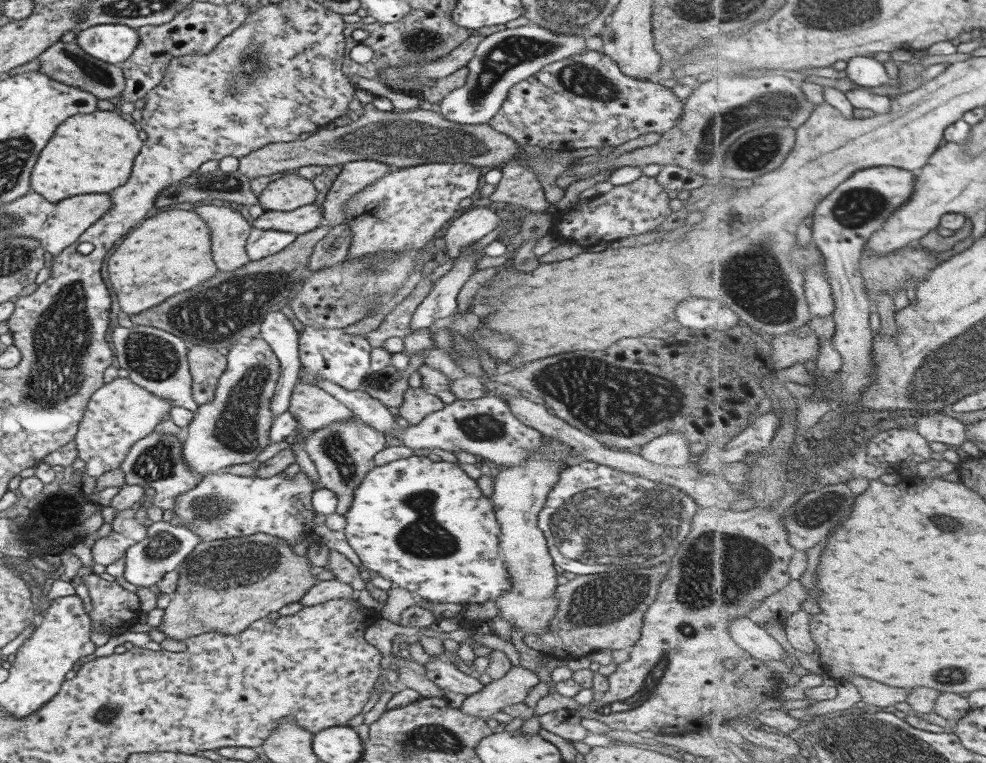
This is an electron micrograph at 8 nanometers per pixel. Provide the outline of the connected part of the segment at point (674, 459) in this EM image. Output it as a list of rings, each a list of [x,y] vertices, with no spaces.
[[[669,432],[642,445],[637,451],[648,462],[684,467],[684,462],[688,462],[690,444],[692,442],[687,440],[686,434]]]

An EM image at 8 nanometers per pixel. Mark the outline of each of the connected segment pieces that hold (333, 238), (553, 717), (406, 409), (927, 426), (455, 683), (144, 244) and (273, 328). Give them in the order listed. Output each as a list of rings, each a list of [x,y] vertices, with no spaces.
[[[346,224],[335,225],[332,230],[316,244],[308,264],[308,273],[314,273],[332,265],[340,265],[347,258],[352,244],[352,231]]]
[[[561,709],[540,717],[542,729],[571,741],[581,741],[589,734],[581,726],[582,718],[576,710]]]
[[[410,386],[405,392],[399,408],[400,421],[406,425],[417,425],[426,415],[445,407],[445,402],[422,386]]]
[[[938,412],[919,416],[916,429],[930,442],[943,442],[951,446],[962,446],[969,438],[967,423]]]
[[[431,658],[423,667],[428,680],[432,680],[446,693],[454,692],[468,696],[484,690],[484,685],[478,681],[476,674],[466,675],[447,659]]]
[[[181,209],[158,213],[132,230],[106,258],[106,268],[121,311],[128,315],[151,309],[175,294],[208,282],[219,272],[212,256],[210,229],[200,215]]]
[[[278,310],[266,315],[258,336],[270,346],[281,364],[279,379],[270,403],[270,410],[278,417],[287,411],[293,388],[302,372],[299,359],[300,333],[294,329],[292,321]]]

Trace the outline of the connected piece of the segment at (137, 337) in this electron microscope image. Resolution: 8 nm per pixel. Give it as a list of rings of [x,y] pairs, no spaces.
[[[134,325],[132,328],[116,326],[111,329],[110,342],[116,350],[118,366],[128,372],[128,378],[143,389],[171,402],[171,405],[191,410],[194,414],[199,405],[193,399],[193,378],[187,361],[188,343],[151,326]]]

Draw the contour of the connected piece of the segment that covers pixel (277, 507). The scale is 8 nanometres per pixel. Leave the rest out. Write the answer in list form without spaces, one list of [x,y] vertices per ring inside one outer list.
[[[284,471],[271,477],[241,477],[222,472],[205,475],[194,490],[175,498],[172,510],[175,516],[168,519],[174,526],[191,530],[202,541],[250,537],[263,532],[282,538],[292,547],[300,540],[309,542],[309,547],[314,543],[320,544],[322,540],[315,534],[315,510],[311,505],[311,496],[323,485],[314,486],[303,471],[296,474],[294,480],[288,480]]]

